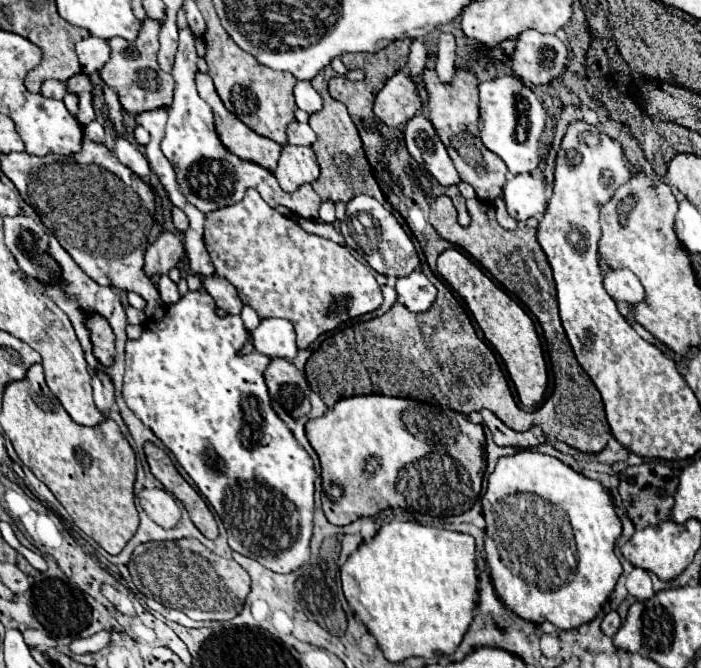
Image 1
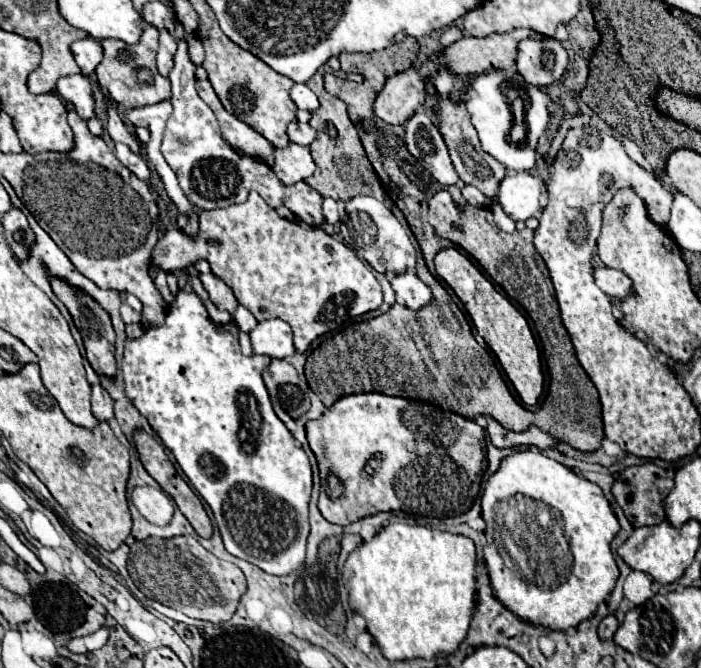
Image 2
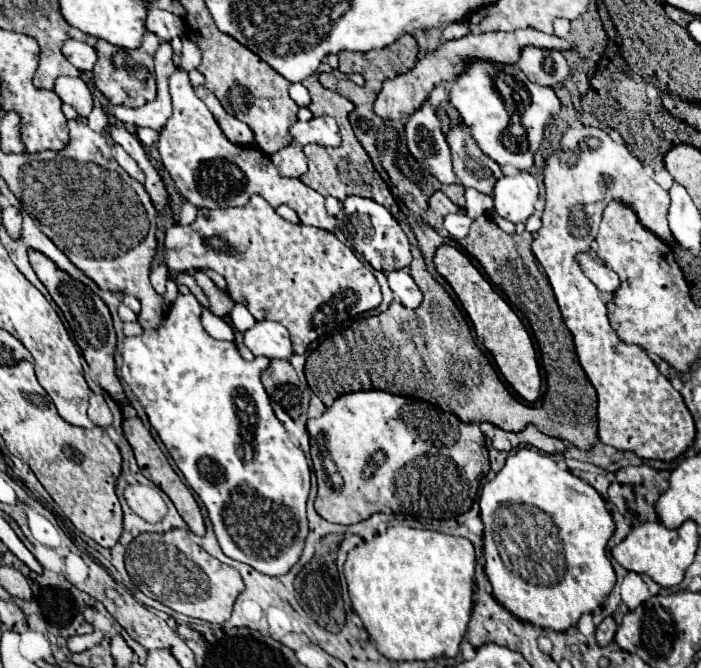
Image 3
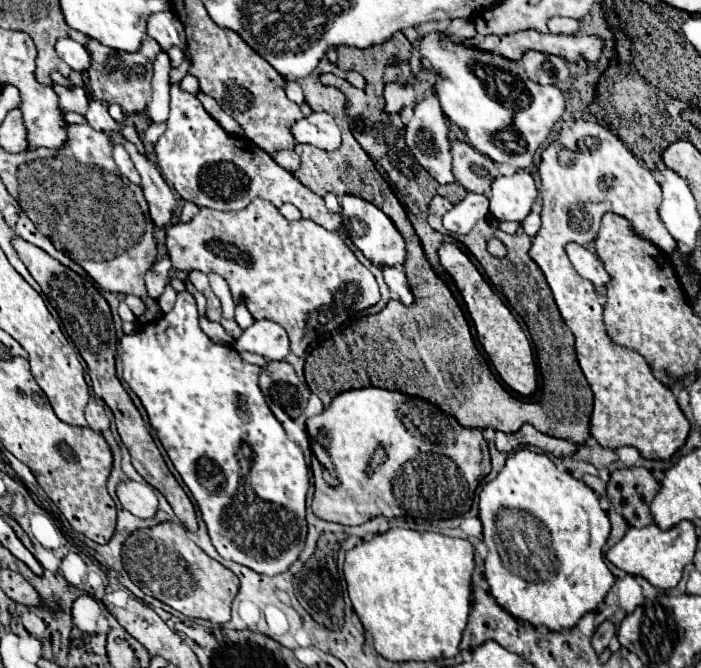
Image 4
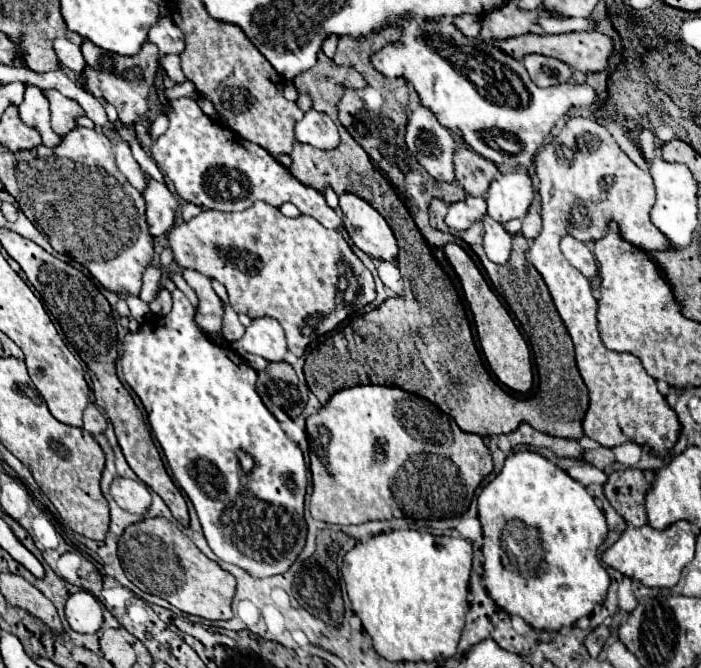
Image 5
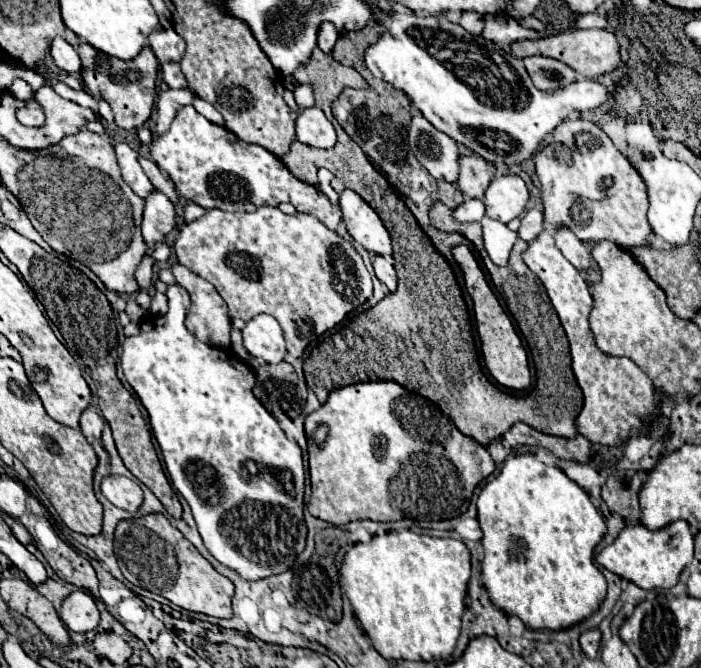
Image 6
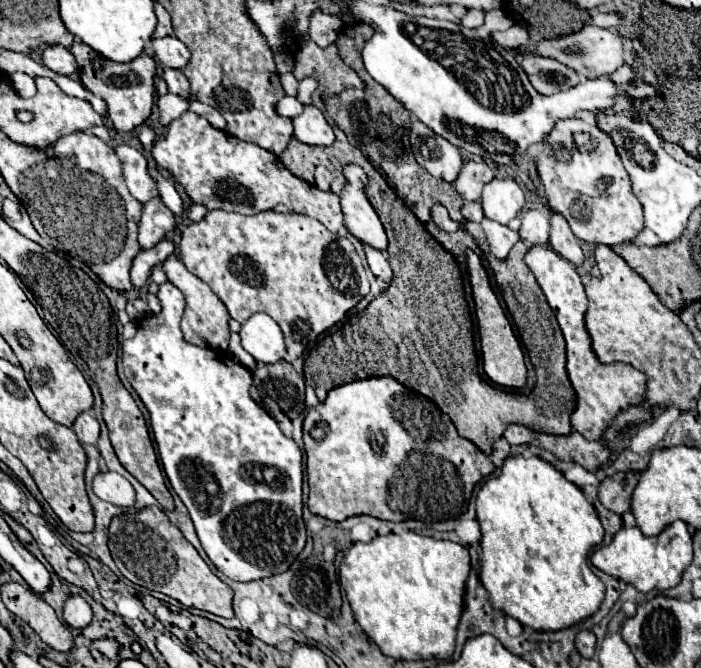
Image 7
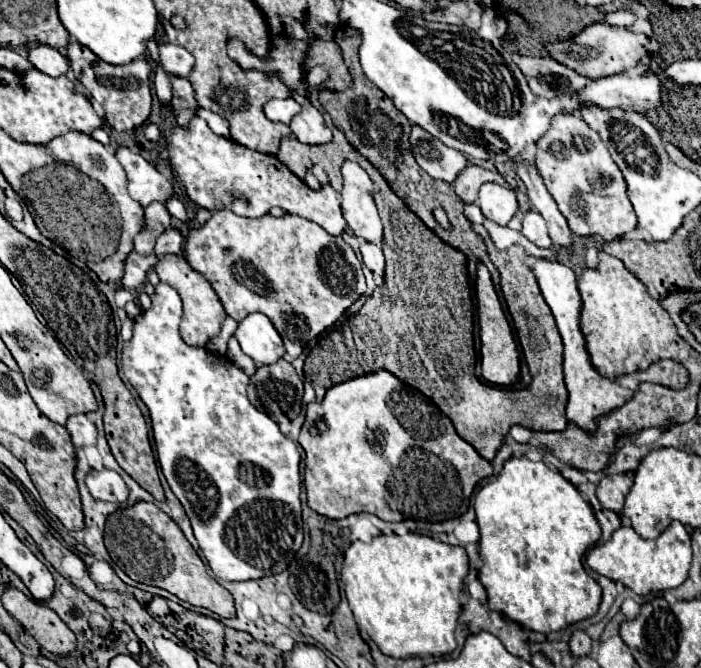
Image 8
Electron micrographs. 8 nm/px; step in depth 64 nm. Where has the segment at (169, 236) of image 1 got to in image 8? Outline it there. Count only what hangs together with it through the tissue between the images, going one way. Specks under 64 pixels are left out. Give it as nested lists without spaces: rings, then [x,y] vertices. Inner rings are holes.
[[[226,210],[214,212],[206,224],[188,230],[184,240],[184,258],[192,270],[200,272],[210,282],[230,318],[240,322],[252,312],[266,314],[280,332],[290,358],[298,358],[310,340],[330,328],[366,292],[362,264],[352,246],[348,246],[342,236],[324,232],[316,222],[290,214],[280,218],[270,214],[260,218],[242,218]]]

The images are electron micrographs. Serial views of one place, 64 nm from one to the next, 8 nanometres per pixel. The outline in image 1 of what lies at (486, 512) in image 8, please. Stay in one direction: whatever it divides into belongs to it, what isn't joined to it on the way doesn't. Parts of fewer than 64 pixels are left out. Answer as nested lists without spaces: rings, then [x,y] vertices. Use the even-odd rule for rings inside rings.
[[[518,450],[514,456],[498,458],[482,496],[482,508],[488,524],[486,562],[500,600],[520,618],[534,624],[550,622],[556,628],[570,630],[592,622],[622,574],[622,564],[614,552],[614,544],[622,534],[622,522],[614,512],[610,492],[554,456]]]

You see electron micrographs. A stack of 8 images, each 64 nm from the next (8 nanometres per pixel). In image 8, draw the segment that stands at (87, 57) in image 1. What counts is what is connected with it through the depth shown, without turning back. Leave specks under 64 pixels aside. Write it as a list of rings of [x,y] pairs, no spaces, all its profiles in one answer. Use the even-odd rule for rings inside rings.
[[[36,46],[30,50],[28,60],[36,66],[36,70],[48,76],[64,76],[70,70],[70,60],[62,52],[50,46]]]

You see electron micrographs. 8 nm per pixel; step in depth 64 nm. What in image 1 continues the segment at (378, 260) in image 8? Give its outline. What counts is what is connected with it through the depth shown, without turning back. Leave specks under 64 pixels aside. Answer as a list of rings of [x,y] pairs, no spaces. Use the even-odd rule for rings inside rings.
[[[414,270],[410,276],[398,278],[396,292],[398,292],[398,302],[416,314],[428,312],[438,294],[436,286],[426,278],[422,270]]]

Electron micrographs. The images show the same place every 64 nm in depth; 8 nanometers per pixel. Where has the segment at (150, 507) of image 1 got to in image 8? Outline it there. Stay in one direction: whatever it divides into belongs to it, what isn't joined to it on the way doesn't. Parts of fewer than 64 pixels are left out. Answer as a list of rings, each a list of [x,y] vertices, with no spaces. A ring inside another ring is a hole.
[[[92,470],[86,476],[86,486],[90,494],[98,500],[114,504],[124,504],[128,500],[128,486],[124,484],[122,476],[112,470],[102,470],[102,472]]]

